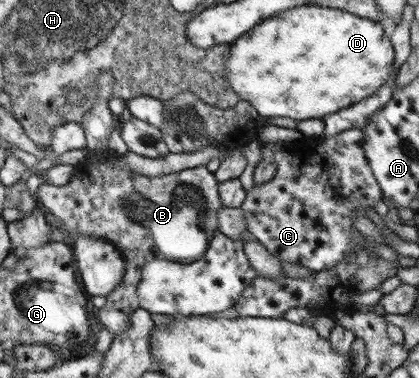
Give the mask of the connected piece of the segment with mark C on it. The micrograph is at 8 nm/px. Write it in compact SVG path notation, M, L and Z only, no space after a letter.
M348 129L343 130L340 134L335 136L322 136L323 140L318 140L313 136L303 136L297 143L290 143L288 146L284 145L284 150L271 148L272 144L262 144L261 154L263 160L271 160L275 166L274 176L264 184L254 184L253 187L246 192L242 204L239 206L243 210L243 215L245 218L245 225L250 232L254 235L256 241L258 241L264 248L275 256L280 262L295 262L300 266L305 266L311 271L316 272L318 270L328 270L334 265L338 264L349 258L353 248L360 246L358 242L357 230L352 226L353 218L357 212L359 214L365 214L366 209L364 208L374 208L374 205L378 200L381 200L381 192L377 182L374 180L373 174L371 173L370 167L368 166L365 154L362 148L362 129Z

